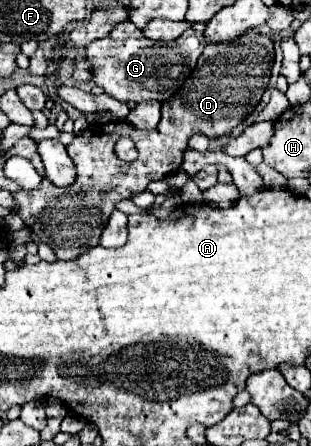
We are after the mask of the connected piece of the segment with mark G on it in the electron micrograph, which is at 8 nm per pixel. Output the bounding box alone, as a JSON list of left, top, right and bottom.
[86,23,206,103]

